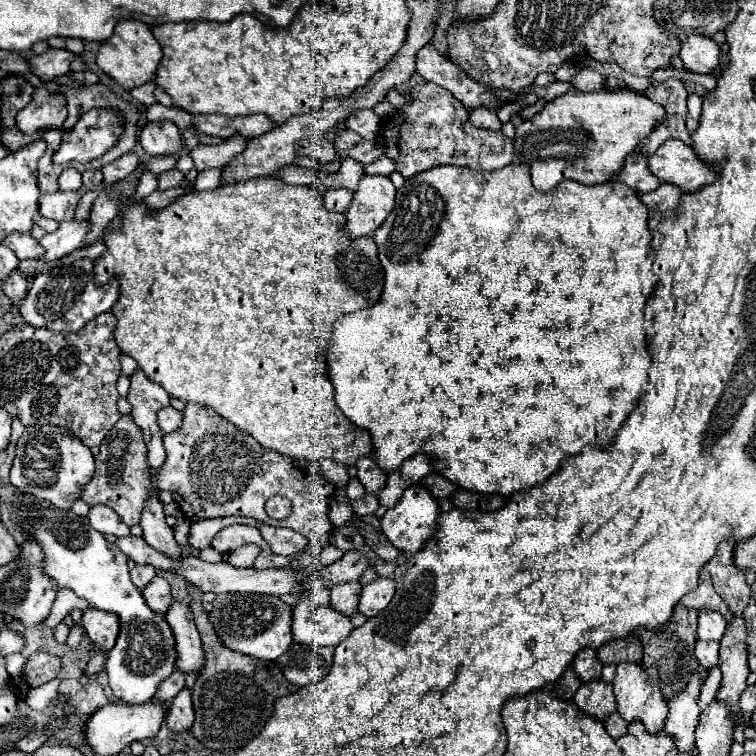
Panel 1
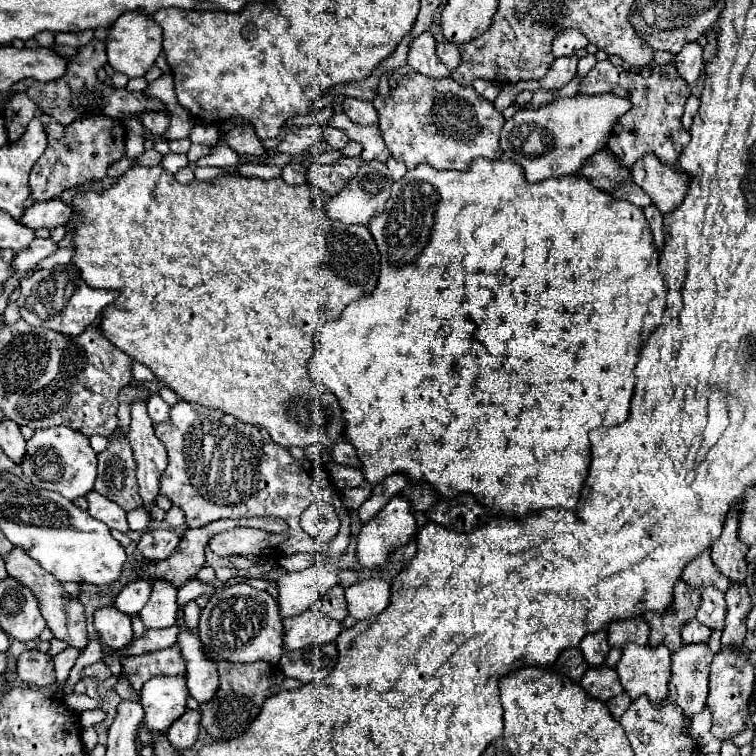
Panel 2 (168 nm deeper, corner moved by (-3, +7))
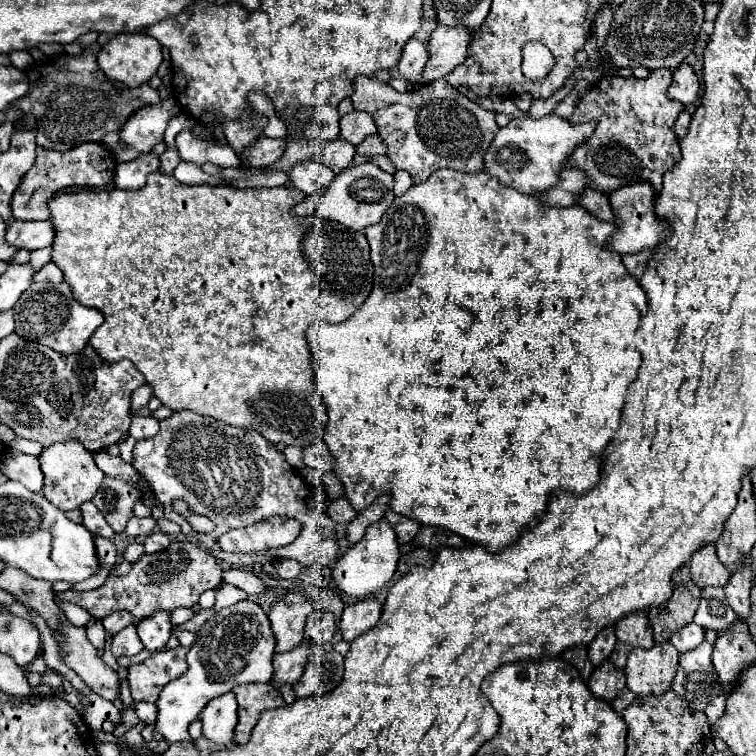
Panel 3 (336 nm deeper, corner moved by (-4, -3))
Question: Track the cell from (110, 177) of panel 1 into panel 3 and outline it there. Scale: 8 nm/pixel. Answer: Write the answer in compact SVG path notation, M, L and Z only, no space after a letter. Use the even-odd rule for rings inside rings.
M176 147L172 149L166 149L162 155L160 155L160 173L166 173L166 175L172 175L174 173L174 167L180 163L180 157L178 157L178 151Z

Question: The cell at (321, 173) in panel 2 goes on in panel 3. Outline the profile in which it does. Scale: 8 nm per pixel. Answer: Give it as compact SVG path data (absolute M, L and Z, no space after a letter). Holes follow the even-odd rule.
M302 161L302 163L294 165L288 175L296 189L310 193L310 195L326 189L328 183L332 183L332 179L334 179L334 171L316 161Z

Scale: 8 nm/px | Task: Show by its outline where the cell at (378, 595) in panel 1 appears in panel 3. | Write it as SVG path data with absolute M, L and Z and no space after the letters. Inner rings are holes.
M368 597L360 599L356 603L348 603L344 607L342 619L340 619L340 633L346 641L356 639L358 635L366 633L370 627L374 627L380 619L382 613L382 603Z

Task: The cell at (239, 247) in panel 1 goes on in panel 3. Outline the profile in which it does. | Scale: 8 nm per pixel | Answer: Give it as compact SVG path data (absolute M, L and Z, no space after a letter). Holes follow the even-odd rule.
M150 173L148 175L148 181L146 185L140 189L140 191L120 191L120 189L112 189L112 191L98 191L98 193L88 193L88 191L82 191L82 193L64 193L64 195L58 195L52 199L50 205L50 219L56 227L56 237L54 237L54 243L52 243L52 261L62 269L64 273L64 279L70 283L72 287L72 293L74 293L74 299L86 307L94 307L98 311L104 313L104 323L94 331L92 339L90 339L90 345L98 351L98 355L102 359L106 359L108 363L114 363L114 361L120 361L120 359L130 359L134 363L134 367L146 377L146 383L152 385L154 389L154 397L158 397L162 401L162 405L170 407L172 411L182 411L182 409L190 409L194 413L200 413L200 415L206 415L206 417L214 417L218 421L224 421L228 425L236 425L236 427L246 427L246 429L256 429L258 433L264 435L264 439L268 439L270 443L284 443L286 447L294 445L294 447L310 447L312 443L316 441L322 441L324 437L324 431L326 431L326 423L328 423L328 415L326 415L326 403L320 395L320 391L316 391L316 379L314 379L314 369L312 369L312 355L310 355L310 347L308 347L308 341L306 341L306 329L314 323L314 321L328 321L328 323L342 323L344 319L348 319L364 301L366 297L370 295L372 291L372 275L374 275L374 267L372 267L372 261L370 261L370 245L366 241L366 235L360 233L360 231L348 231L346 227L340 227L340 223L332 223L332 221L326 221L326 219L320 219L320 217L298 217L298 215L292 215L290 207L294 207L296 203L300 203L302 199L306 199L306 193L302 193L300 189L292 187L292 185L282 185L282 187L272 187L272 189L236 189L236 187L228 187L228 185L182 185L180 181L176 181L172 175L162 175L162 173ZM304 249L316 249L316 259L308 259L306 251ZM312 261L320 261L322 265L316 269L316 265ZM312 263L312 265L310 265Z

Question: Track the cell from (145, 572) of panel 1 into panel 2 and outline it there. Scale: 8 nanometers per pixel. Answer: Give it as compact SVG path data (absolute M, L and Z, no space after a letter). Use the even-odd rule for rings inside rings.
M137 579L137 581L133 581L133 583L127 583L127 585L115 595L113 607L119 609L121 613L127 613L127 615L139 613L139 609L143 609L143 605L147 603L149 593L151 593L149 581Z

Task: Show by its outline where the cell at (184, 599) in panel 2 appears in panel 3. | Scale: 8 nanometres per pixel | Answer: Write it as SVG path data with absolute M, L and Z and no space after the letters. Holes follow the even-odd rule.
M178 607L172 611L172 623L176 623L176 625L190 621L192 617L194 617L194 609L188 609L188 607Z

